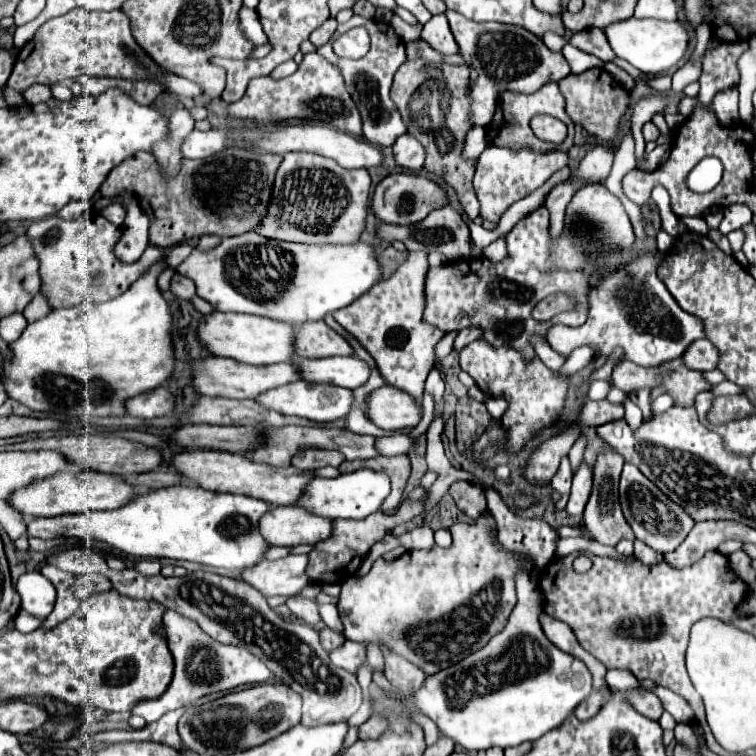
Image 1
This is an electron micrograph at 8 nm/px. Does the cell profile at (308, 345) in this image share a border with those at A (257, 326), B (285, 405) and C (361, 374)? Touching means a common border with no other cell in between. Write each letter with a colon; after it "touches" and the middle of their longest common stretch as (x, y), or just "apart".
A: touches (294, 340)
B: apart
C: touches (323, 357)

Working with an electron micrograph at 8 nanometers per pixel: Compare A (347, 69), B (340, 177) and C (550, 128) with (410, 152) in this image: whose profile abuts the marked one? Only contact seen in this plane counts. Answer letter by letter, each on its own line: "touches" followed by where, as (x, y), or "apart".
A: touches (397, 138)
B: apart
C: apart

